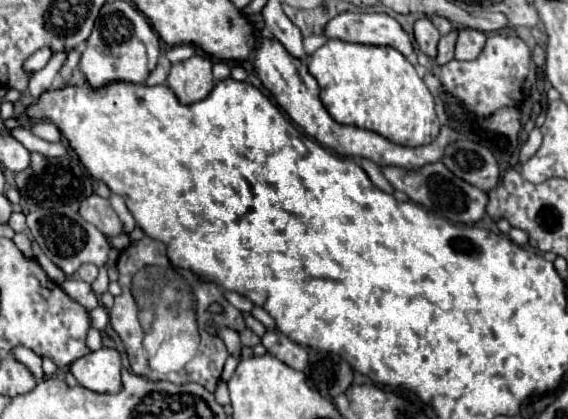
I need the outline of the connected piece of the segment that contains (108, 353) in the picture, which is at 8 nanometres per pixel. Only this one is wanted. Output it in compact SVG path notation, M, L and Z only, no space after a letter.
M103 347L73 361L69 373L79 385L95 393L117 393L121 389L121 367L119 353Z

